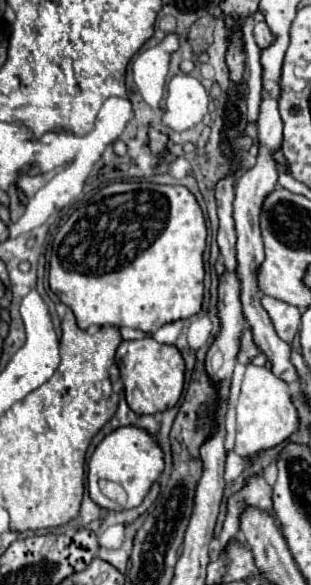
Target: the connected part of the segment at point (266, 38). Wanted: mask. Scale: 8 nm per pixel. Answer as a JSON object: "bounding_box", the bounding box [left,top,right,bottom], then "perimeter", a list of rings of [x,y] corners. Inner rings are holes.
{"bounding_box":[254,22,272,48],"perimeter":[[[258,22],[254,26],[254,40],[256,40],[258,48],[268,48],[268,44],[272,44],[272,32],[270,32],[268,24]]]}

